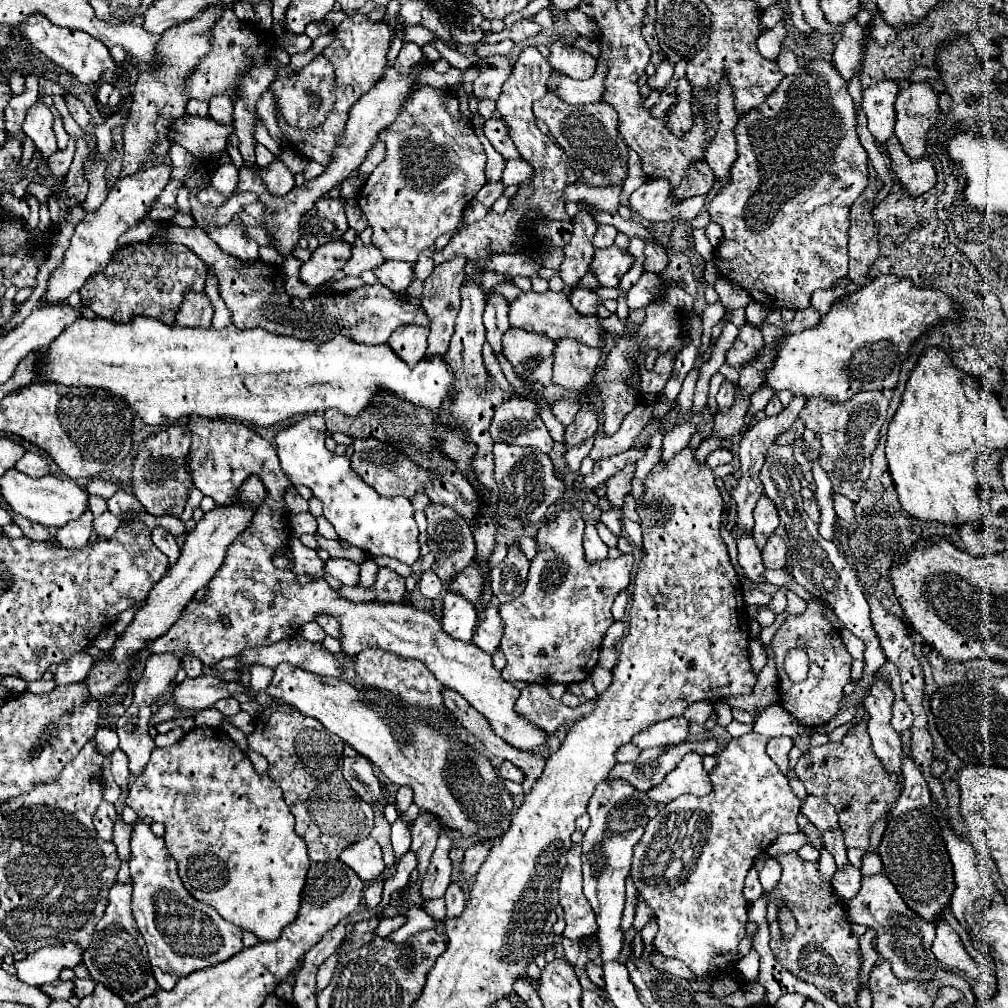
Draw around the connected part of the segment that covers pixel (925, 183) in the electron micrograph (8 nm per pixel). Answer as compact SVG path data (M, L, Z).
M892 135L886 141L886 153L892 161L890 169L894 171L894 175L902 183L902 187L906 191L910 191L910 195L914 195L914 197L924 195L926 191L930 191L936 185L936 169L934 169L932 159L928 159L928 157L922 157L922 159L908 157L902 151L896 135Z

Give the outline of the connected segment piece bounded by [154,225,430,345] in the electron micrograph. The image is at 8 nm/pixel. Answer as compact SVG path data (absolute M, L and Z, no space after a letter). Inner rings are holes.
M194 225L190 229L184 227L168 227L158 231L154 237L164 237L168 243L182 243L190 251L194 251L208 267L214 269L220 283L220 295L232 313L232 323L238 329L254 329L262 327L276 335L290 335L296 339L308 339L314 343L326 343L338 335L350 337L358 343L368 345L382 345L388 341L392 331L400 325L422 325L430 327L430 319L422 307L412 305L410 301L402 299L400 295L392 293L388 287L364 285L350 293L320 293L312 295L310 299L292 299L284 293L284 281L278 267L268 263L256 263L252 269L242 269L236 259L226 259L208 233ZM276 309L280 309L276 313Z

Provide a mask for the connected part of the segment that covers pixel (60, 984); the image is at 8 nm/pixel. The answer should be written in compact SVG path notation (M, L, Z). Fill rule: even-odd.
M56 981L52 985L46 985L46 987L40 987L48 997L52 999L70 999L74 995L74 983L66 983L66 981Z

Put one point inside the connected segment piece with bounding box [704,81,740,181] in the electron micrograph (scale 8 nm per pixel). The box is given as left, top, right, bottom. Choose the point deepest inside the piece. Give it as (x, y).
(720, 153)

